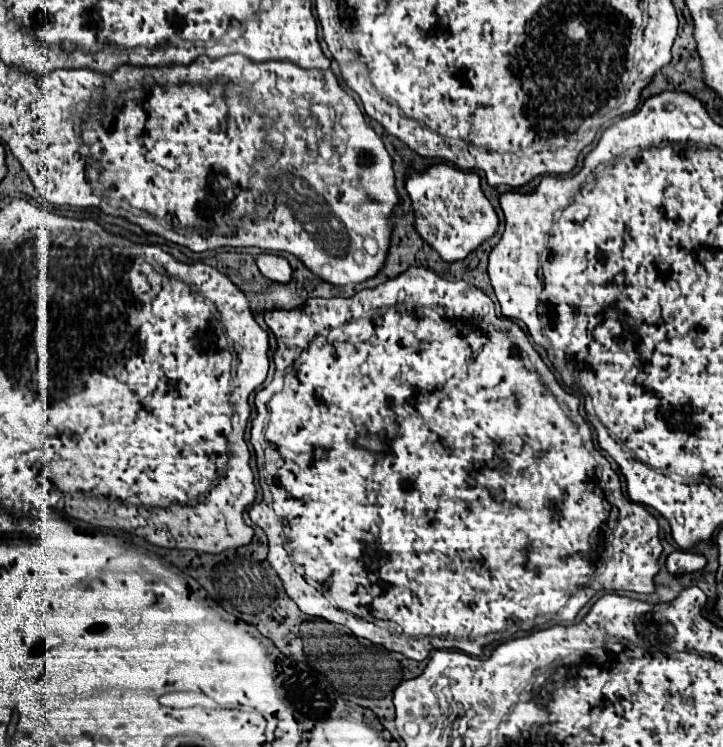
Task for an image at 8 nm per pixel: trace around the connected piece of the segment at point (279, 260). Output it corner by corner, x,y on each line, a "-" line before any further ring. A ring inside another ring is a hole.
260,253
256,257
256,265
260,269
260,273
266,279
272,281
280,281
280,283
288,283
292,279
292,269
288,265
288,261
280,255
272,255
272,253

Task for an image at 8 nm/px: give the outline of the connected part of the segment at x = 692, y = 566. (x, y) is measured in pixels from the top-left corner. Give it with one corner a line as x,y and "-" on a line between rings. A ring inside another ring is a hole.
674,551
668,555
666,559
666,569
668,573
676,573
676,571
698,571
706,565
706,559
698,553
690,553
690,551

